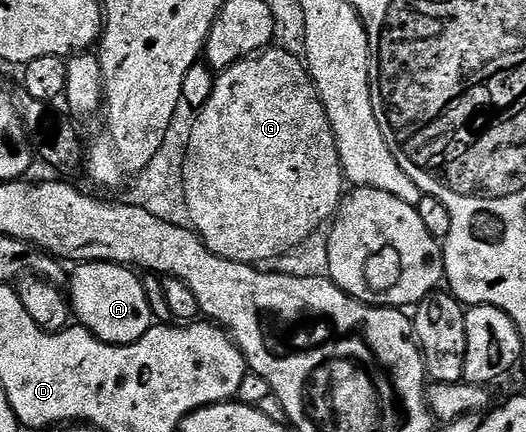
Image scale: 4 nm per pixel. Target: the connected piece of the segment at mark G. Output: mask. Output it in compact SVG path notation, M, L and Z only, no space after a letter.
M269 48L261 53L253 54L251 58L244 58L240 62L234 63L229 70L223 71L219 75L220 78L212 86L212 91L208 94L208 99L204 102L204 107L200 110L200 115L194 118L188 132L188 151L186 152L186 160L184 161L184 187L186 188L186 208L188 209L188 220L191 229L199 234L200 239L210 248L210 252L214 252L218 256L222 256L226 260L234 260L235 262L246 262L249 264L268 264L273 259L283 256L284 253L290 252L295 245L302 244L304 240L312 233L319 231L325 224L331 223L335 219L340 204L344 200L346 193L346 179L342 168L340 167L340 157L338 156L338 148L334 140L334 132L330 128L330 120L326 116L326 108L320 103L320 93L316 90L316 83L312 80L312 75L308 73L307 65L297 55L291 54L279 48Z

